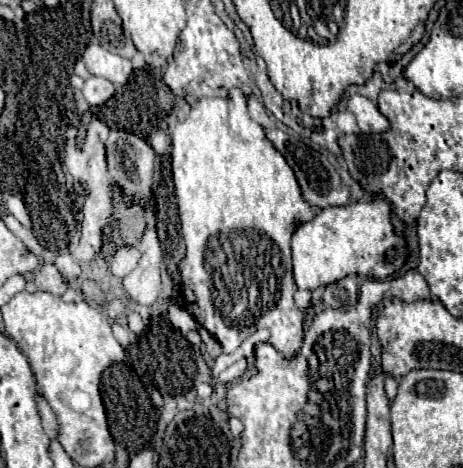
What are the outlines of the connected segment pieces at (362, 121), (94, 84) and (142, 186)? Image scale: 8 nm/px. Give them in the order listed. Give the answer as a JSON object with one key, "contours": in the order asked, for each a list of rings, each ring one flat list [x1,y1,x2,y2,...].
{"contours":[[[354,94,348,98,348,110,356,116,358,126,364,132,376,134,376,132,386,132,390,128,388,118,378,110,376,102,372,102,360,94]],[[90,76,84,82,82,94,84,94,84,98,86,98,86,102,90,106,102,106,114,94,114,84,110,80,106,80,106,78]],[[110,130,110,136,106,140,106,162,108,162,108,172,112,176,112,182,122,190,126,204,146,206,146,202,152,198,152,186,156,174,156,154,152,146,134,134,122,130]]]}

